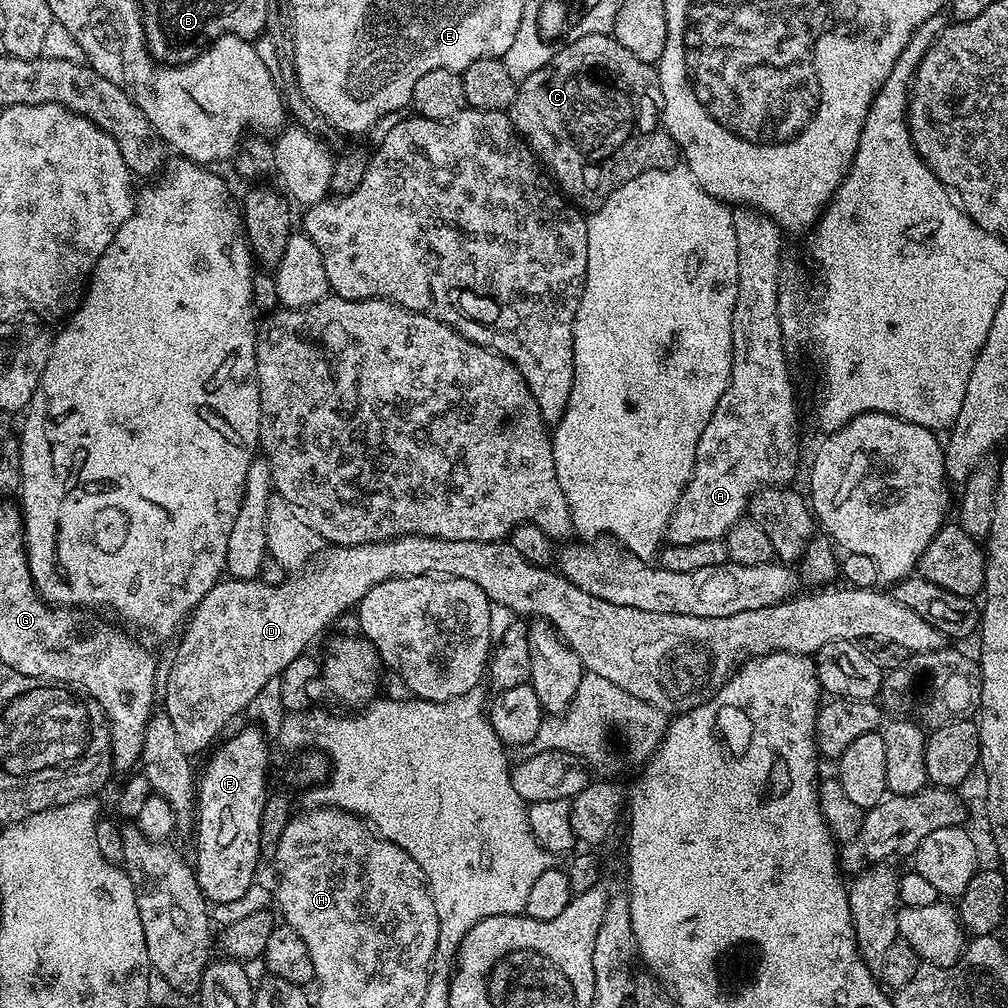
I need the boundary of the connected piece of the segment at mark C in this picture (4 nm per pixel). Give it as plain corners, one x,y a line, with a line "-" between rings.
592,33
568,42
542,70
519,81
514,102
506,111
524,143
554,177
559,191
581,209
595,210
614,189
630,182
630,178
638,178
638,174
650,170
675,168
682,157
674,138
664,129
658,111
662,104
659,71
634,58
634,54
610,34

